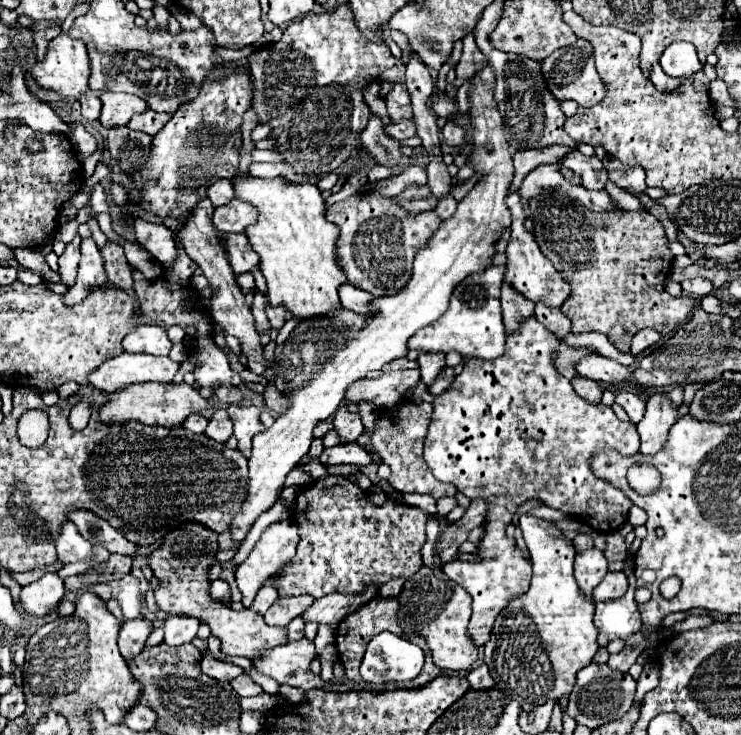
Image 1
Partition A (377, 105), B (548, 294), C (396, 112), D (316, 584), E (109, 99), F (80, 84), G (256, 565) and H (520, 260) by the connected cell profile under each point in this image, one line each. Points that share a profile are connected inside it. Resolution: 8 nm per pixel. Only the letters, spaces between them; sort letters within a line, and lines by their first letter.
A
B H
C
D
E
F
G

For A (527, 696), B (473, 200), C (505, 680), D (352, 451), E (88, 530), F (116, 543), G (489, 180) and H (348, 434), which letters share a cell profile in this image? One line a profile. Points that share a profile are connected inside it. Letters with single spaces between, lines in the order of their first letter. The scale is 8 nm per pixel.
A C
B G
D
E F
H

